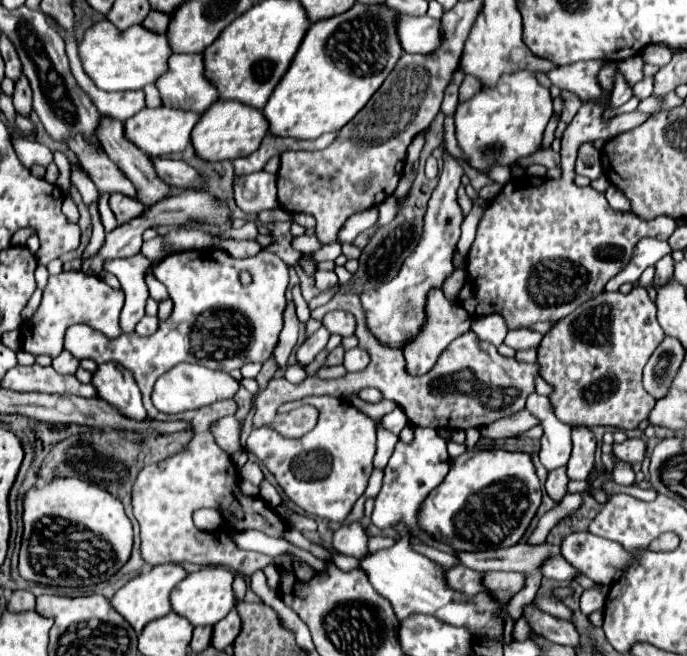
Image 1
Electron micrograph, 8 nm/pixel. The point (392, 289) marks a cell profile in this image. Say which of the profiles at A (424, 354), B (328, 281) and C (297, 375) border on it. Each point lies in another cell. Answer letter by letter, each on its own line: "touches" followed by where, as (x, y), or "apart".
A: touches (426, 319)
B: apart
C: apart

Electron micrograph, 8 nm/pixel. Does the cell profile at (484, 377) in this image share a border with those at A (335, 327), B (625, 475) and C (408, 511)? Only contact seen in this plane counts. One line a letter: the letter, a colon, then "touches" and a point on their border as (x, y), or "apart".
A: touches (344, 310)
B: apart
C: touches (427, 427)

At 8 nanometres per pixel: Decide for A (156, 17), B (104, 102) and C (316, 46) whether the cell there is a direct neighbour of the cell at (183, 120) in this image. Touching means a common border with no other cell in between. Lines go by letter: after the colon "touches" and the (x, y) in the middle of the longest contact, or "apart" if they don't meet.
A: apart
B: touches (135, 114)
C: apart

